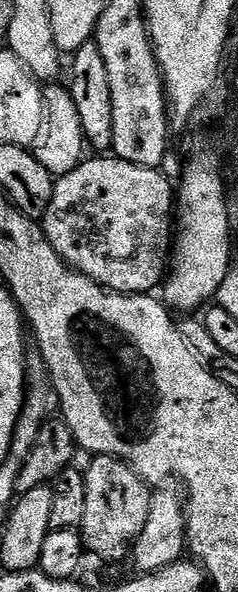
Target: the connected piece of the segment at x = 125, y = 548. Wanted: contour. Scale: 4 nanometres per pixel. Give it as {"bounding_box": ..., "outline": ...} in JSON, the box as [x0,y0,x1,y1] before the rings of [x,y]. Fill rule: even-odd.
{"bounding_box":[81,456,152,560],"outline":[[[94,456],[90,465],[85,465],[84,475],[88,486],[88,502],[84,505],[84,522],[81,526],[82,543],[85,551],[102,560],[122,560],[131,555],[134,539],[144,530],[144,522],[148,522],[150,501],[152,499],[151,485],[141,480],[130,465],[115,456]]]}

